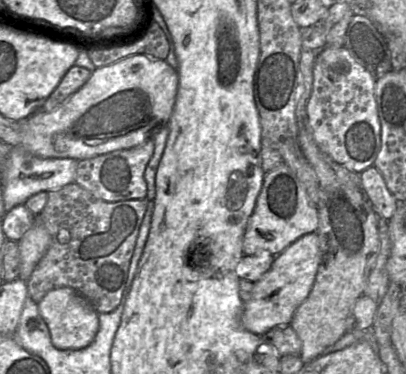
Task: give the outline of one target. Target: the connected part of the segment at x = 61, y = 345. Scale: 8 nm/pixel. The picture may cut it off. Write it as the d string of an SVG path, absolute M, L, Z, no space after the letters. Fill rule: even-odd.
M70 287L48 292L38 302L39 314L48 326L54 347L60 350L79 350L88 347L99 330L99 314L93 305Z

